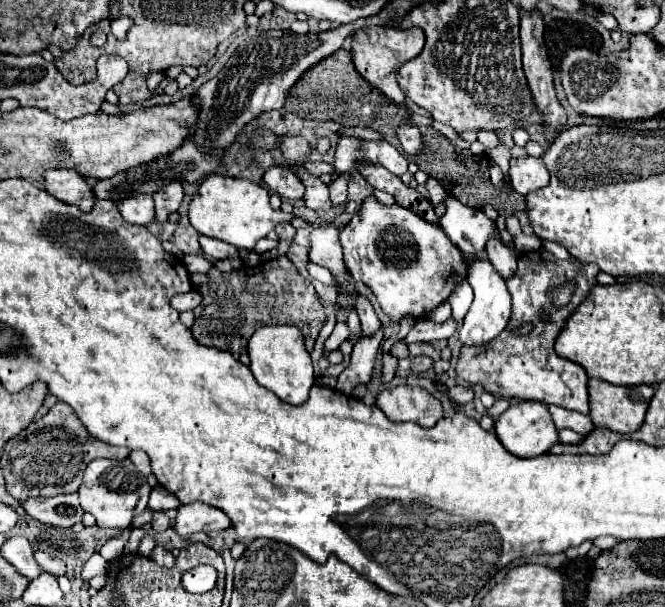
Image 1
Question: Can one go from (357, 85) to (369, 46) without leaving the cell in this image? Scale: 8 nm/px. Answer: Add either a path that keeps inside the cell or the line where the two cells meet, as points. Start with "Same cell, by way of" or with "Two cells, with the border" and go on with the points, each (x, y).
Two cells, with the border (351, 51), (358, 73), (365, 77), (366, 81), (369, 81), (374, 87), (382, 91), (382, 93), (385, 93), (386, 97), (400, 104)

